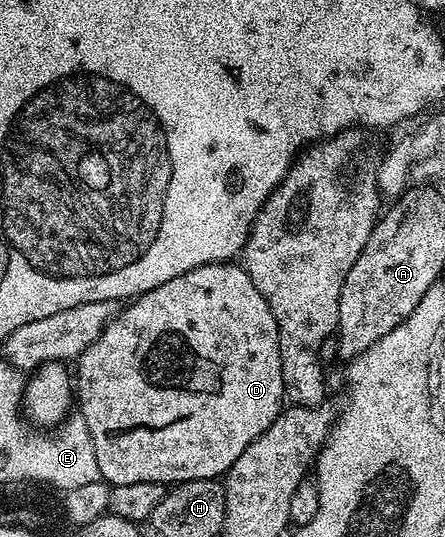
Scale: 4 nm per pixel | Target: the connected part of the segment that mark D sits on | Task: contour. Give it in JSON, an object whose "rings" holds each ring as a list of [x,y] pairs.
{"rings":[[[238,262],[205,264],[192,268],[148,290],[142,296],[133,297],[117,316],[106,323],[100,338],[96,338],[92,346],[80,353],[76,367],[76,408],[92,434],[92,446],[96,450],[96,466],[100,466],[100,477],[111,486],[128,482],[156,482],[173,486],[183,480],[218,480],[225,477],[236,458],[240,458],[240,454],[244,454],[244,450],[248,450],[248,446],[256,442],[256,438],[264,434],[268,426],[272,426],[284,407],[282,396],[284,400],[287,395],[276,318],[260,290],[252,286],[252,278],[248,278],[246,269]]]}

